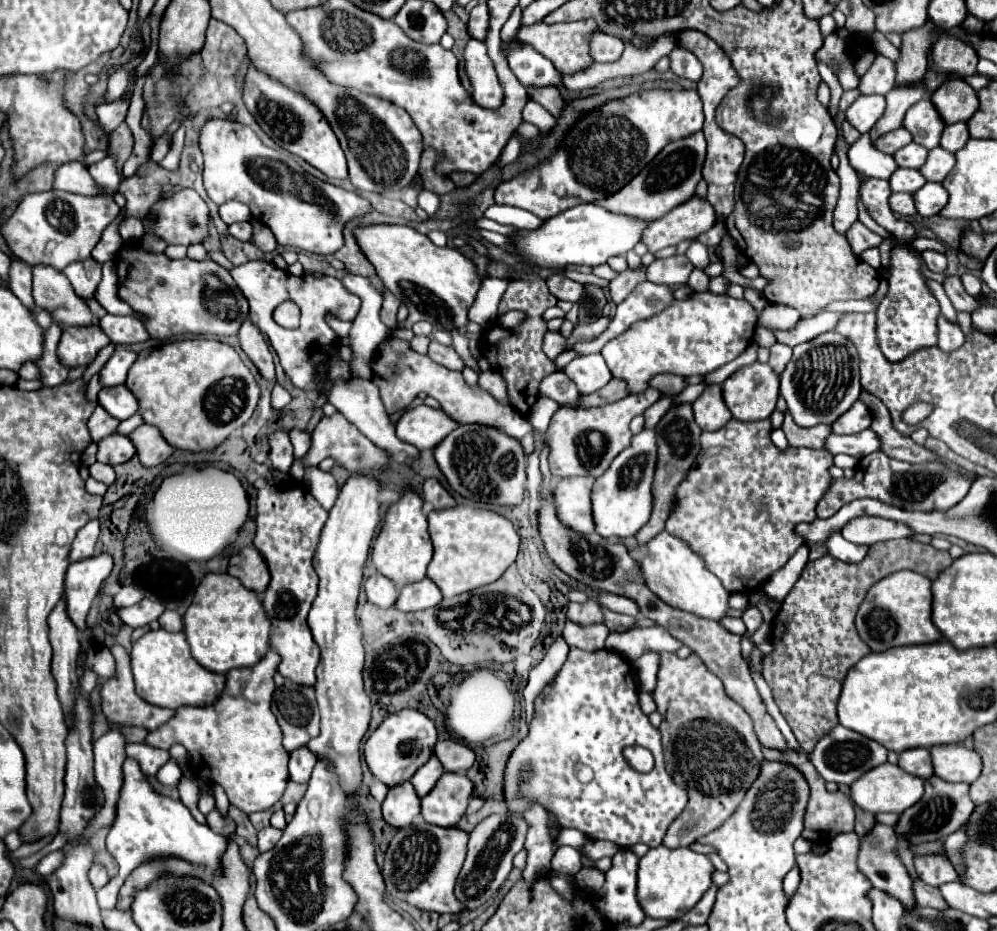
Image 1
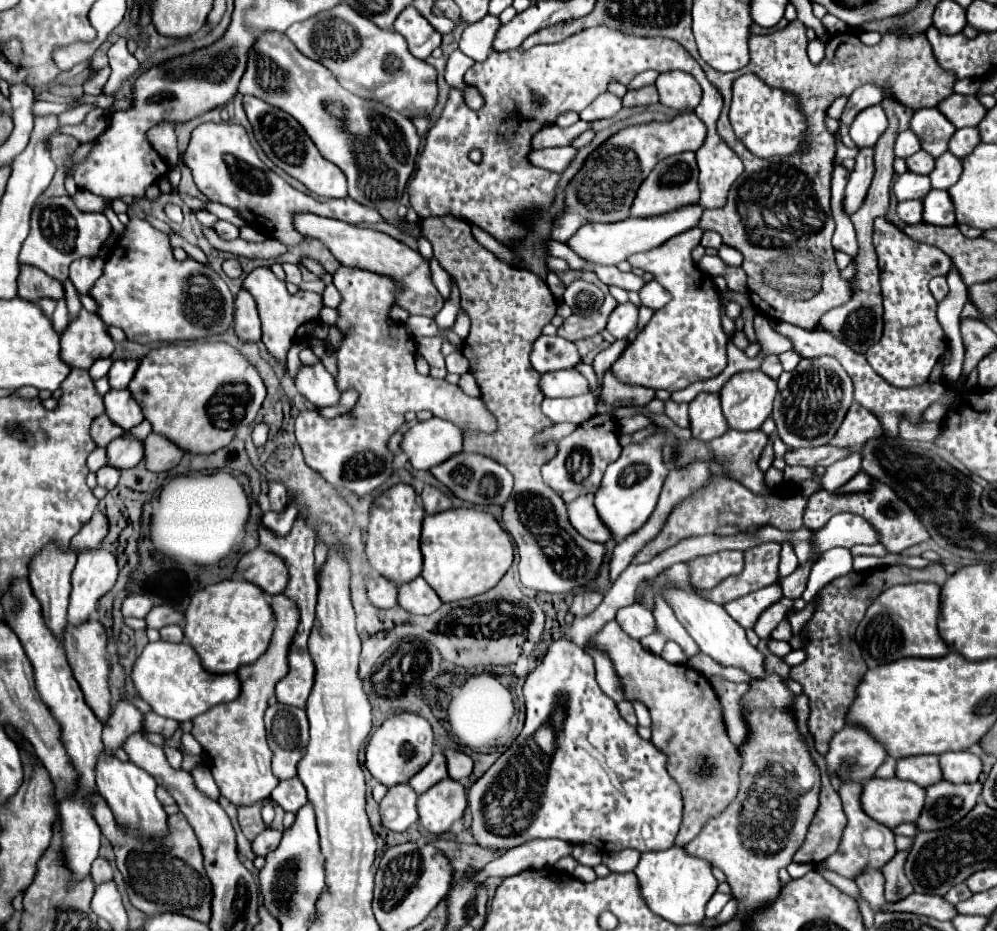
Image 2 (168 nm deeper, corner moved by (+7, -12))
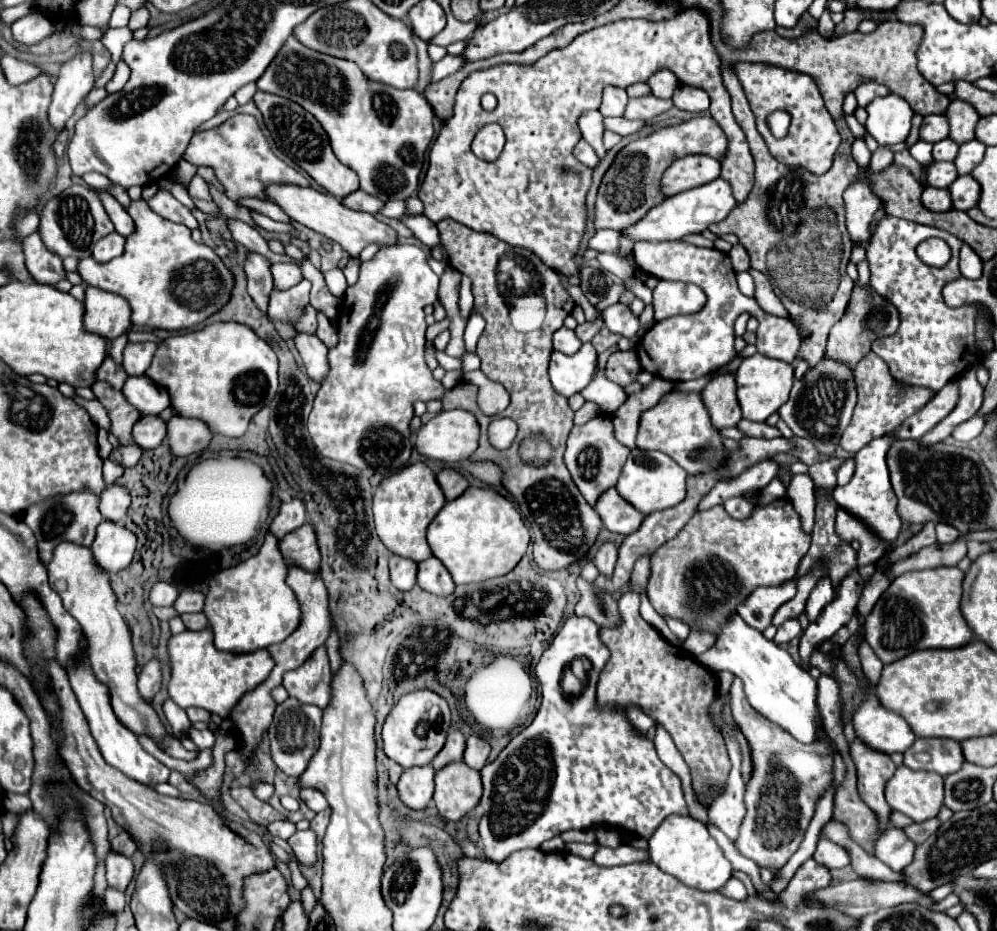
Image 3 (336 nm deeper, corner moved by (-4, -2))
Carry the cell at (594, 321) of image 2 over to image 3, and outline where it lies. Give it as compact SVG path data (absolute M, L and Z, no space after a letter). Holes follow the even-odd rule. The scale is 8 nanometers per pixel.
M598 313L594 322L585 322L579 324L575 329L575 333L581 340L582 344L591 342L594 336L599 332L603 326L603 320L601 320L601 315Z

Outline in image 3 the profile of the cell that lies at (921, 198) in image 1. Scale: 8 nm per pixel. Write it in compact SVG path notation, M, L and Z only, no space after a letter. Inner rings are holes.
M967 174L967 176L959 176L959 178L949 186L949 192L951 192L951 196L953 196L953 208L965 212L965 210L977 206L981 186L977 184L977 180L975 180L971 174Z

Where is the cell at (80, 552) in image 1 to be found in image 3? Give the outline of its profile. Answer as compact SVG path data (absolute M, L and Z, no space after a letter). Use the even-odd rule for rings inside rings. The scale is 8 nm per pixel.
M111 484L101 492L101 514L107 520L123 522L123 516L127 514L127 508L131 504L129 490L119 484Z

